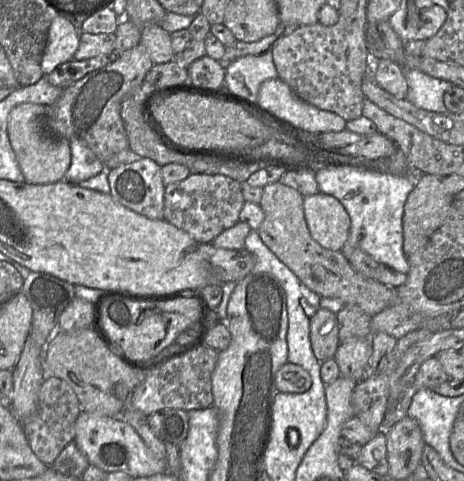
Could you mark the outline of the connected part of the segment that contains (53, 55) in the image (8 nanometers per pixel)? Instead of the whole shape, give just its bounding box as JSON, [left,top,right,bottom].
[41,16,82,75]

